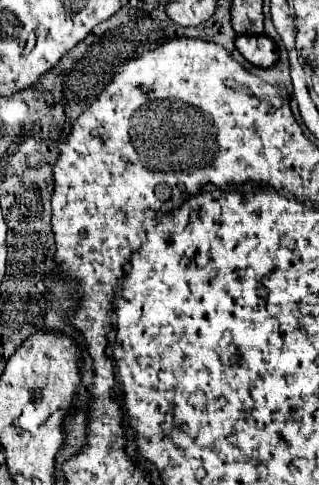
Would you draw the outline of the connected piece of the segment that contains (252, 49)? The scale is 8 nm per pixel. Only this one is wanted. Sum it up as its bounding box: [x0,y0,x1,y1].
[235,34,279,68]

